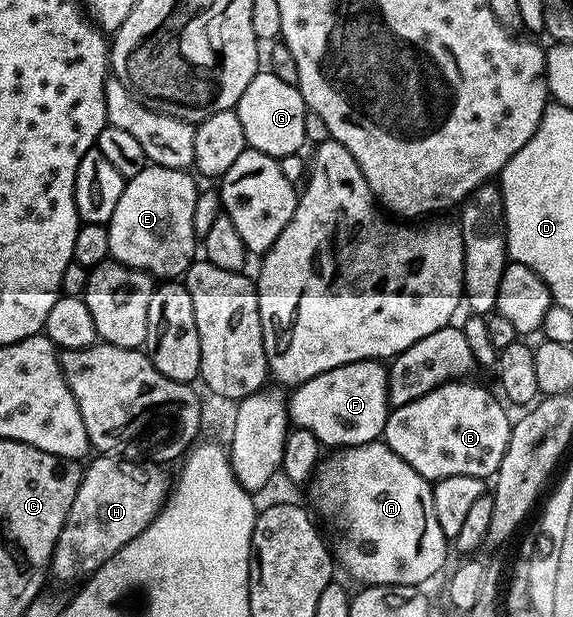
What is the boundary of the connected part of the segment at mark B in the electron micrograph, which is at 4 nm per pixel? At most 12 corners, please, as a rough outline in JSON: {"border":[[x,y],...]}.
{"border":[[453,380],[394,409],[382,439],[434,482],[491,478],[512,417]]}

